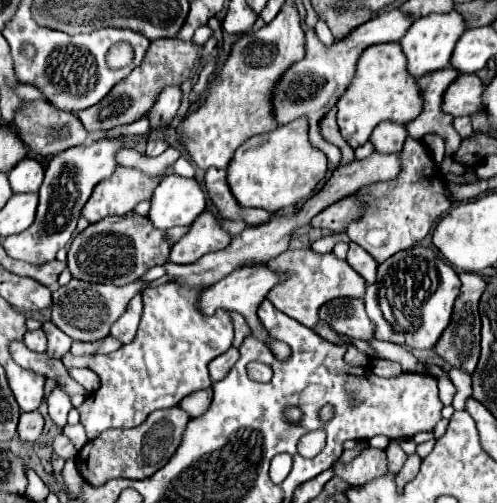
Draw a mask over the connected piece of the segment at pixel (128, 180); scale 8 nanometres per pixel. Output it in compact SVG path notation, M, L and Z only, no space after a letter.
M118 165L112 177L96 185L96 191L92 191L92 197L84 205L82 215L90 223L96 223L108 215L126 215L140 201L150 201L156 183L160 183L160 179L170 173L174 173L172 167L168 167L158 177L150 177L140 169Z

